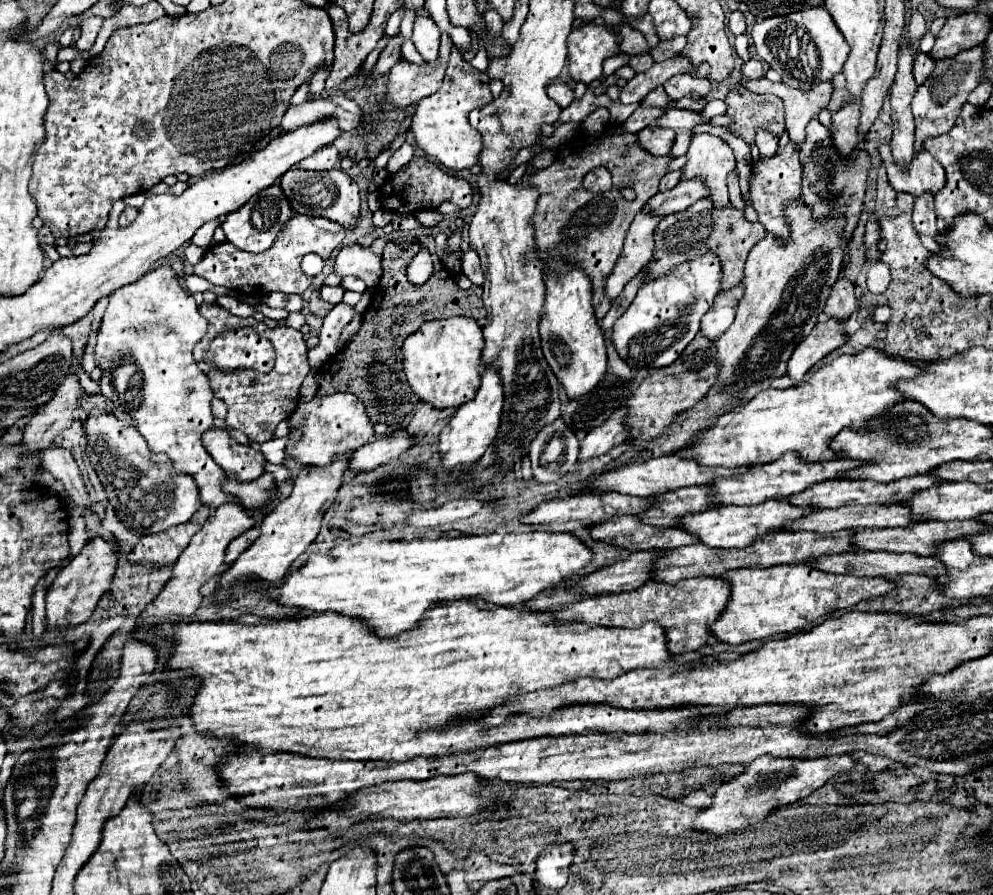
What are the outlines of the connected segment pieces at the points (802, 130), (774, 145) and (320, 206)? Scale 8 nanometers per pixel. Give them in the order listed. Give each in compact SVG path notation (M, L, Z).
M766 77L754 79L754 81L740 81L746 85L750 91L768 91L778 95L784 101L784 111L786 111L786 131L790 133L790 141L802 143L806 137L806 125L812 117L818 115L822 107L828 105L830 95L832 95L832 81L828 83L818 83L808 91L788 87L784 83L772 83Z
M758 129L756 133L756 147L760 149L760 157L772 157L778 149L778 139L766 129Z
M292 167L280 179L280 189L286 195L294 213L302 213L308 217L326 217L340 223L342 227L352 227L358 221L358 213L360 213L358 185L342 169L304 171L304 169Z

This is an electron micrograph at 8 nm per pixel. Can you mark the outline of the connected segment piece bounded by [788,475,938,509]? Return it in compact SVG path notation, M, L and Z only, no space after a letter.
M914 475L914 477L906 477L906 479L900 479L900 481L892 481L892 483L878 483L878 481L870 481L870 479L834 479L834 481L824 481L824 483L816 483L808 489L804 489L802 493L796 493L792 497L788 497L788 503L794 505L794 507L812 507L812 509L836 509L836 507L844 507L844 505L870 505L870 503L894 503L906 495L912 495L914 491L922 491L926 487L932 487L934 485L934 479L932 475Z

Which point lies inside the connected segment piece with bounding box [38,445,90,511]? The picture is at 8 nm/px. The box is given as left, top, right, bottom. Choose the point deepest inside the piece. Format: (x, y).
(59, 461)

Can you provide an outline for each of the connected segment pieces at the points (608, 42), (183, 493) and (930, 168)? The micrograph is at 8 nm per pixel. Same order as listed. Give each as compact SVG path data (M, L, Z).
M588 23L582 29L574 29L568 37L568 63L570 63L570 75L574 81L584 81L586 85L602 77L602 65L608 57L614 57L620 53L620 45L616 41L616 35L608 31L602 25Z
M92 409L82 415L82 423L86 425L86 455L126 529L136 535L150 535L190 521L200 507L198 487L190 475L174 471L166 455L152 453L138 429L130 421L116 419L114 413Z
M890 143L880 145L878 153L880 153L880 159L882 159L882 165L888 171L888 181L896 191L906 191L906 193L912 193L912 195L922 195L924 191L936 193L946 183L944 181L946 179L944 167L926 149L918 151L912 157L906 171L904 171L904 167L898 167L896 159L892 157Z

